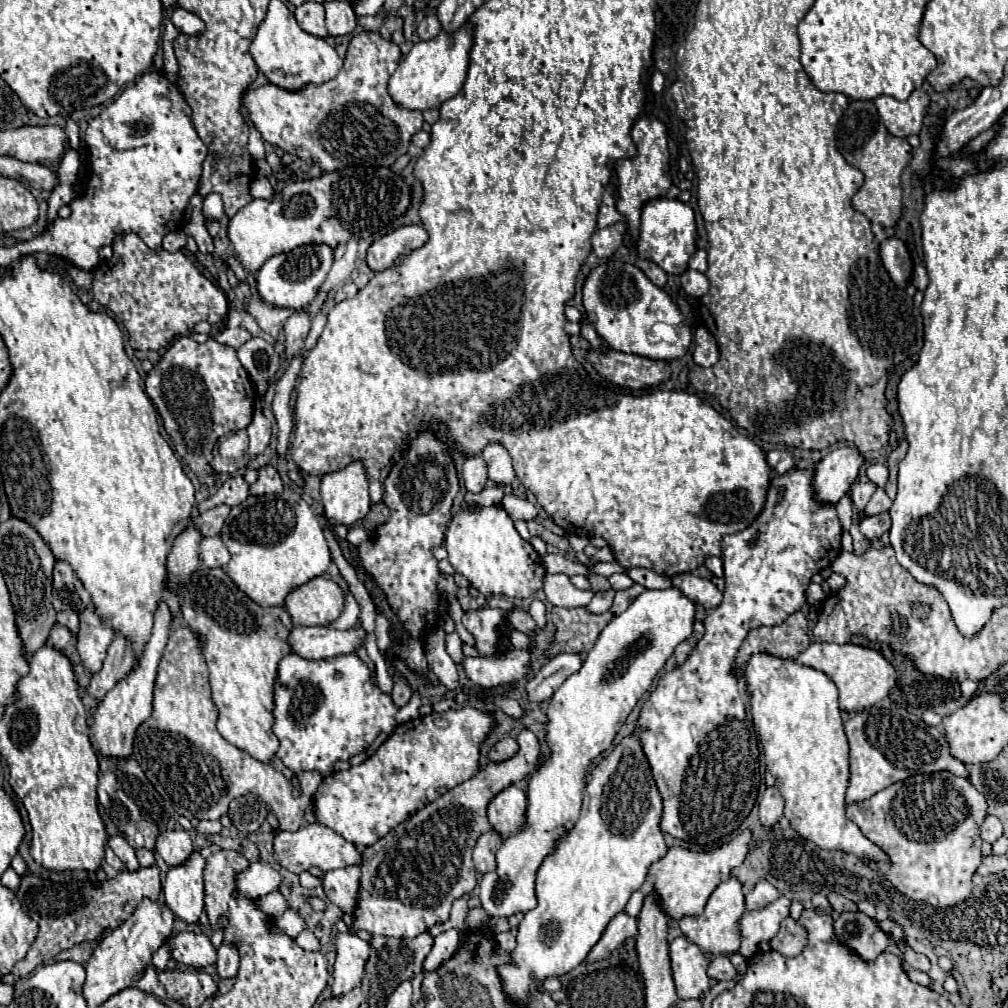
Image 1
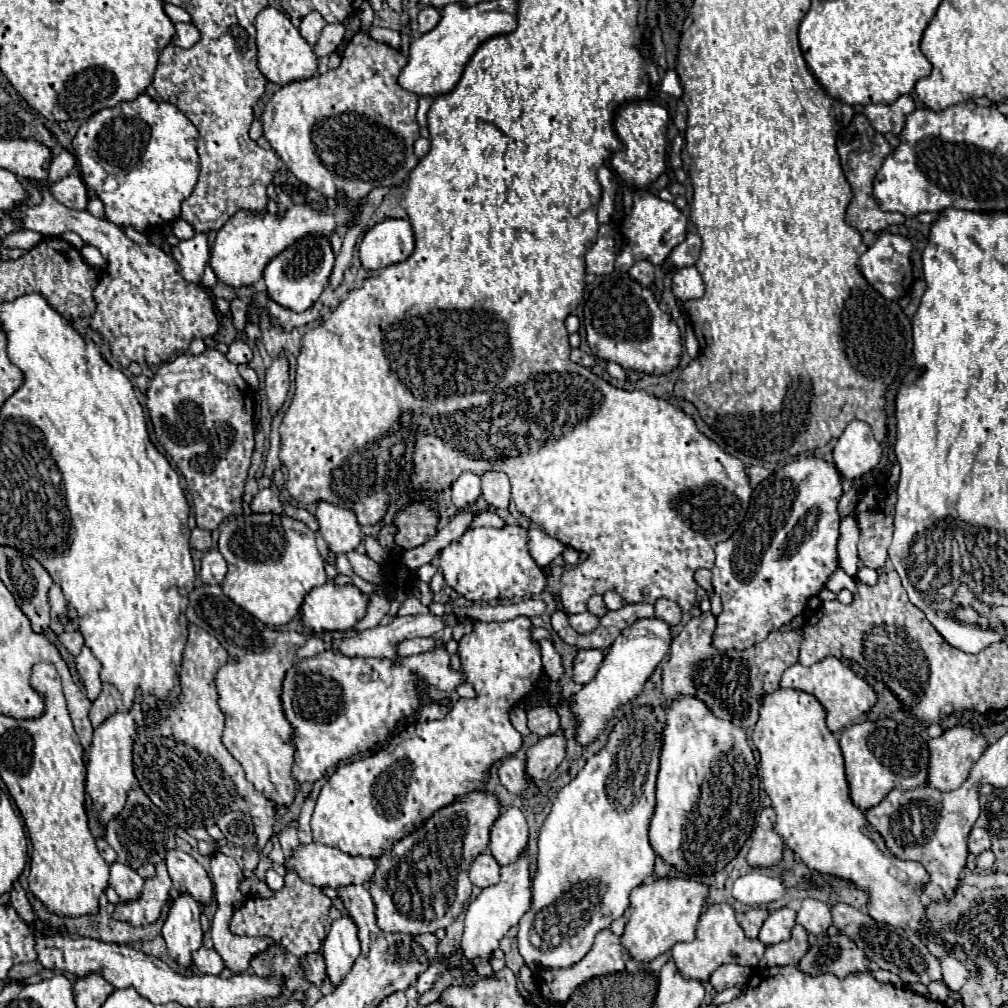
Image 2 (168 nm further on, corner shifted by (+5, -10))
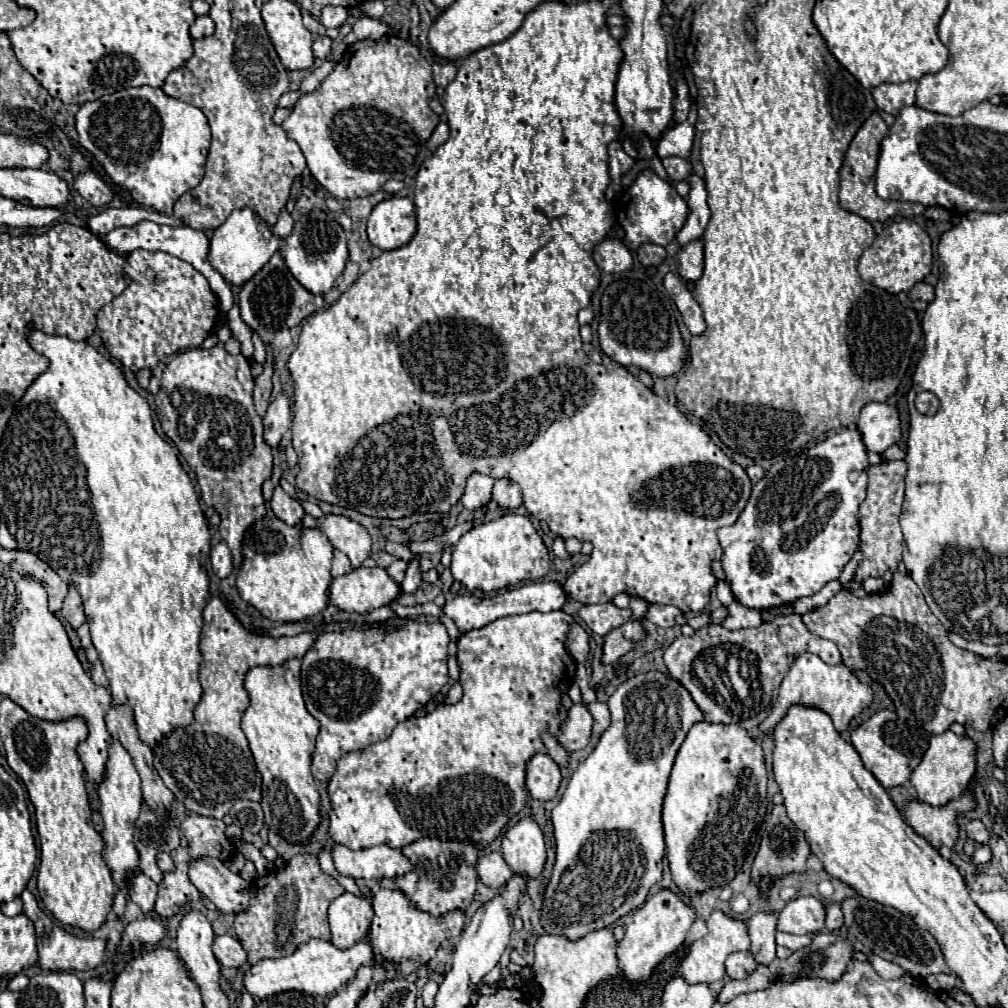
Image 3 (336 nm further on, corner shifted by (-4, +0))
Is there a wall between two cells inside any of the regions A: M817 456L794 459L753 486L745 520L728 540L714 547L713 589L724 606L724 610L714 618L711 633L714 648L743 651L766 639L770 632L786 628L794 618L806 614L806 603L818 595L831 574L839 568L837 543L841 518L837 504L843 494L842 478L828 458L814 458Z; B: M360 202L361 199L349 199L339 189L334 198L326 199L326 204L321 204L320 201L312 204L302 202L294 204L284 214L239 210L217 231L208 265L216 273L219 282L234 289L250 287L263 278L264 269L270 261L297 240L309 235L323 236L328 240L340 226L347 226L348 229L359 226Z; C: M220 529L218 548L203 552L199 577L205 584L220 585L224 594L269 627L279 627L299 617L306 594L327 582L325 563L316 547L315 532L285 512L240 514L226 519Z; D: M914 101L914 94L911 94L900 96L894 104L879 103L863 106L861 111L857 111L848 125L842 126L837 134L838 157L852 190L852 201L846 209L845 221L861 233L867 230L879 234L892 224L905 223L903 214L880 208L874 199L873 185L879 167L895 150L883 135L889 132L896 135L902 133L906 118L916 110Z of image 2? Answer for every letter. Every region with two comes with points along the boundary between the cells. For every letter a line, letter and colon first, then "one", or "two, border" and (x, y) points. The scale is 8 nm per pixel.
A: one
B: one
C: two, border (217, 549), (226, 565), (226, 571), (219, 584)
D: two, border (861, 110), (869, 123), (882, 135)

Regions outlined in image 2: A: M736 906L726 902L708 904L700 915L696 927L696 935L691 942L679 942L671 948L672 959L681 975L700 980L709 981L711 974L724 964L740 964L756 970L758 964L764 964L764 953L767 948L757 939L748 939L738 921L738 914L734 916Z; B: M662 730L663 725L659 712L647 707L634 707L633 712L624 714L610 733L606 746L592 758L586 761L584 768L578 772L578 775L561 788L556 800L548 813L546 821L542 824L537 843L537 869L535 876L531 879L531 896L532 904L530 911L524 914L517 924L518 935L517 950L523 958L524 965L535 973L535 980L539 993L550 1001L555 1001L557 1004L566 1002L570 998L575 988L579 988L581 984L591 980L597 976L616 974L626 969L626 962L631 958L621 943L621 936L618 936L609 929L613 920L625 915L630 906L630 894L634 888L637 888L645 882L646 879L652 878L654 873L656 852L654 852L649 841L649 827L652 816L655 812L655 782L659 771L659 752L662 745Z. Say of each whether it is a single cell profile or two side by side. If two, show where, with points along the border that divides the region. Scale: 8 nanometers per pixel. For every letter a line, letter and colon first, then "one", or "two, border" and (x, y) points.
A: one
B: two, border (608, 929), (602, 929), (594, 937), (589, 950), (576, 963), (534, 972)

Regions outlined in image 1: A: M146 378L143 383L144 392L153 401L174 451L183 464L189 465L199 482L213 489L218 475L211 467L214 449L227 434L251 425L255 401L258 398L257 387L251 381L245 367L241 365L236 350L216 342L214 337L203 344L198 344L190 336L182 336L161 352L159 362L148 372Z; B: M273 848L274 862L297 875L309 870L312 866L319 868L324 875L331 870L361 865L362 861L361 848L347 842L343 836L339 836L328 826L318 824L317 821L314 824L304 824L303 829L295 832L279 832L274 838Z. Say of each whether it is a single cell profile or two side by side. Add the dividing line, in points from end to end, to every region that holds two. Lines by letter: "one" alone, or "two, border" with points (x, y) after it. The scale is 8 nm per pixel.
A: one
B: one

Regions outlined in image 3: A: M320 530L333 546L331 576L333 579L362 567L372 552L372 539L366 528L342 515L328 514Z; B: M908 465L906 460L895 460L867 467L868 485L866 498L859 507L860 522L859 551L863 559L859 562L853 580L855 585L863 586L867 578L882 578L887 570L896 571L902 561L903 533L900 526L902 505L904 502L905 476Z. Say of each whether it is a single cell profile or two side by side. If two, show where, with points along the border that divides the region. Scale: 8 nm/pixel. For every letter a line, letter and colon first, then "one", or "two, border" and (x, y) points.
A: two, border (334, 549), (340, 550), (346, 556), (352, 568)
B: one

